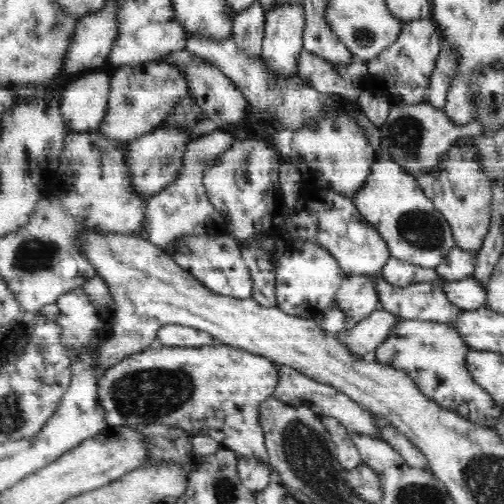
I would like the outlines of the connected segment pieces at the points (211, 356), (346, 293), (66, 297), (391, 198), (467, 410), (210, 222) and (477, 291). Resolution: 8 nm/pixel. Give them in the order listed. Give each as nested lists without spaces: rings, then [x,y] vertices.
[[[156,340],[148,348],[131,354],[100,373],[97,383],[99,404],[105,409],[108,426],[135,427],[142,423],[162,423],[184,429],[190,435],[208,435],[217,440],[220,447],[265,462],[276,482],[283,484],[276,467],[269,461],[264,433],[258,420],[258,410],[275,393],[278,379],[276,363],[238,347],[224,343],[201,347],[169,347]]]
[[[350,275],[344,279],[336,291],[332,305],[341,308],[354,324],[370,316],[374,310],[380,308],[371,275]]]
[[[82,287],[75,288],[69,293],[62,294],[60,298],[55,302],[60,309],[60,313],[55,320],[55,324],[59,325],[62,331],[63,344],[66,347],[67,353],[72,360],[76,360],[80,356],[84,356],[86,352],[92,352],[94,348],[97,348],[102,342],[109,341],[114,333],[114,323],[112,320],[115,316],[114,307],[104,307],[100,303],[94,303],[88,295],[84,293]]]
[[[376,159],[371,166],[365,188],[360,190],[353,200],[363,220],[369,222],[375,228],[375,232],[383,238],[392,258],[422,269],[435,269],[442,264],[448,251],[456,248],[454,237],[451,236],[450,225],[447,224],[444,215],[434,207],[430,198],[426,197],[415,178],[395,160]]]
[[[408,319],[399,321],[388,338],[376,348],[375,360],[408,373],[419,392],[447,412],[454,412],[470,422],[492,428],[501,417],[503,408],[495,404],[491,394],[476,384],[467,372],[464,358],[470,346],[448,324]]]
[[[223,130],[211,134],[200,135],[186,145],[183,152],[182,166],[174,182],[168,184],[154,197],[147,199],[143,227],[139,235],[148,242],[166,249],[176,237],[184,235],[212,235],[227,233],[226,217],[209,201],[203,177],[206,170],[214,166],[221,153],[226,152],[235,140],[232,135]]]
[[[471,277],[447,281],[442,287],[447,300],[459,309],[476,310],[486,304],[487,290]]]

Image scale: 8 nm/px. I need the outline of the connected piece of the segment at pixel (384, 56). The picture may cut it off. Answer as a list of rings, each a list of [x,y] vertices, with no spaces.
[[[432,18],[414,20],[404,24],[397,42],[388,46],[378,58],[367,62],[369,74],[382,82],[379,94],[386,98],[391,107],[425,102],[442,46],[442,36],[438,34]]]

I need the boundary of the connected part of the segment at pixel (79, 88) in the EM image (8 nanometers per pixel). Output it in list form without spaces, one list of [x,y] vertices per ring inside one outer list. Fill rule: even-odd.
[[[94,72],[72,82],[59,96],[66,126],[75,133],[97,130],[106,117],[111,73]]]

